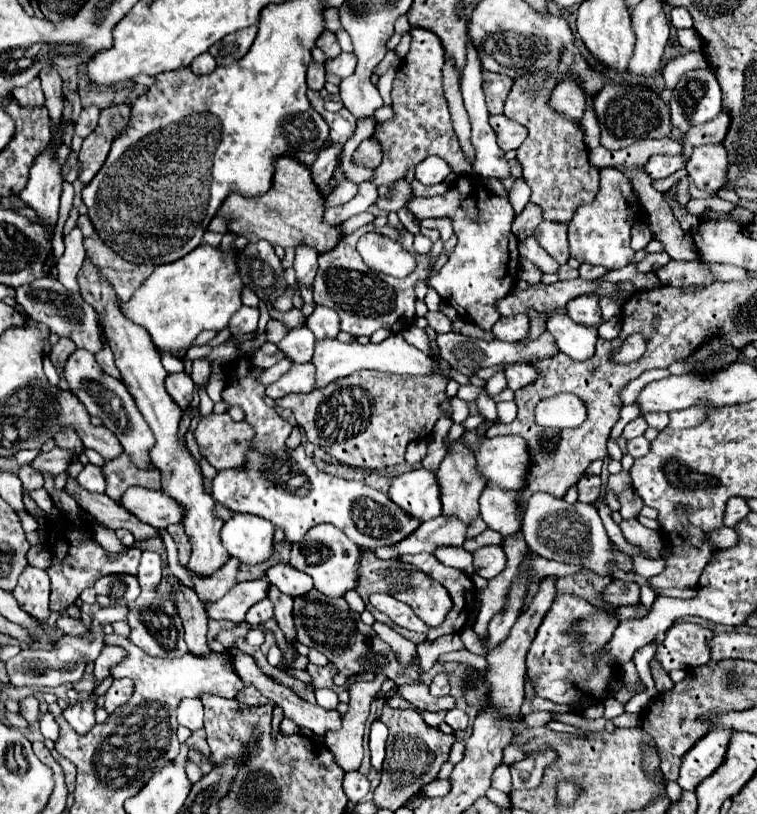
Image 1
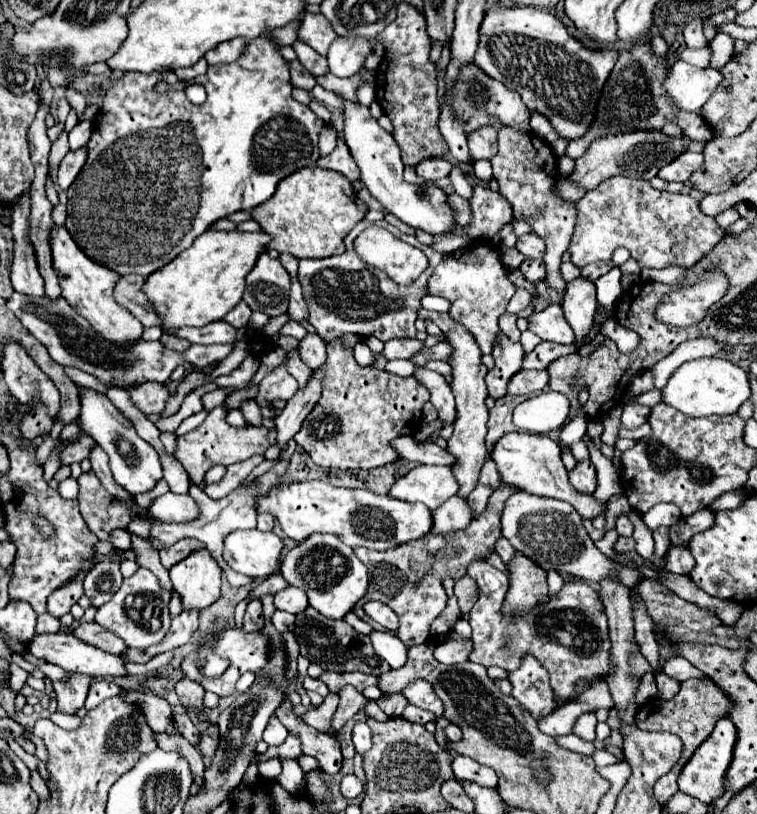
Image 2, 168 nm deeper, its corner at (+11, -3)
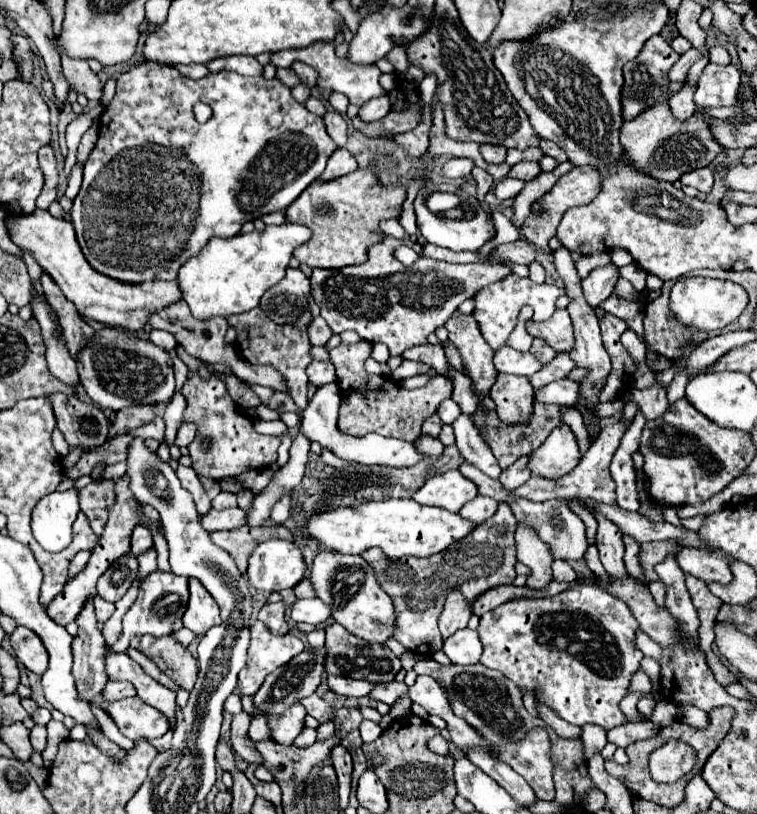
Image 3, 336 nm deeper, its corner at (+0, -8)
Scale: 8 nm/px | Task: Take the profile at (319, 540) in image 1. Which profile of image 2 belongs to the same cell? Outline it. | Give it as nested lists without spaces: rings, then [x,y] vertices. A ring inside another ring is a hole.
[[[322,533],[310,535],[306,541],[288,551],[286,559],[282,561],[282,575],[290,585],[306,591],[310,605],[328,619],[344,619],[368,589],[366,565],[362,565],[354,551],[338,537]]]

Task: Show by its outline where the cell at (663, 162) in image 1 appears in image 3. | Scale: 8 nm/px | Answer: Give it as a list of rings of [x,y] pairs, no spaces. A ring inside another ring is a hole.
[[[697,168],[697,170],[691,170],[687,174],[681,176],[681,182],[687,184],[687,186],[693,186],[697,188],[699,192],[711,192],[711,186],[713,186],[713,170],[711,168]]]

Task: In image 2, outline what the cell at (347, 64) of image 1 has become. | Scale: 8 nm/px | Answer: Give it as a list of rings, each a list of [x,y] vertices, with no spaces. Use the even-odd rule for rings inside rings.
[[[336,37],[328,51],[328,67],[338,77],[352,77],[364,67],[364,59],[372,53],[372,41],[362,37]]]

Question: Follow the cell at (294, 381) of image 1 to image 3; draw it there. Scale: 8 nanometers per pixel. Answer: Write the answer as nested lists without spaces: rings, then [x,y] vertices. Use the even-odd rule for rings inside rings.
[[[253,308],[245,314],[237,314],[237,316],[227,318],[227,320],[229,320],[231,326],[237,328],[237,342],[235,344],[241,352],[241,356],[245,360],[249,360],[251,364],[273,366],[275,370],[279,370],[283,374],[285,382],[287,382],[287,392],[291,394],[295,404],[301,410],[305,410],[305,406],[307,406],[307,388],[309,388],[305,368],[311,362],[311,356],[309,356],[311,342],[307,338],[307,330],[297,330],[291,324],[289,326],[279,326],[271,318],[267,318],[259,308]]]

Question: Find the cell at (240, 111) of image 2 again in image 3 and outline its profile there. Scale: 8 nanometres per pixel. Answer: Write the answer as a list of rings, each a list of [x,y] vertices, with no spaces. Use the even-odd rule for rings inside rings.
[[[141,62],[139,66],[135,66],[129,72],[119,76],[117,92],[115,92],[111,104],[103,110],[103,114],[99,118],[99,140],[85,162],[83,186],[81,186],[81,192],[77,194],[77,198],[73,200],[71,222],[75,226],[79,246],[85,254],[87,262],[101,274],[121,280],[121,282],[129,282],[129,284],[137,284],[143,280],[175,280],[177,270],[189,258],[193,258],[209,242],[209,238],[213,238],[213,236],[231,238],[231,236],[239,234],[239,230],[245,222],[257,220],[259,214],[263,216],[263,214],[271,214],[277,210],[285,210],[313,180],[317,180],[321,176],[329,156],[335,150],[337,150],[337,146],[325,132],[323,118],[309,112],[303,104],[299,104],[291,96],[291,88],[277,82],[277,78],[265,80],[263,76],[241,76],[235,72],[221,70],[221,72],[209,74],[201,80],[191,80],[191,78],[185,78],[183,74],[179,74],[173,66],[157,66],[153,62]],[[197,102],[209,104],[213,110],[211,118],[203,124],[195,120],[193,106]]]

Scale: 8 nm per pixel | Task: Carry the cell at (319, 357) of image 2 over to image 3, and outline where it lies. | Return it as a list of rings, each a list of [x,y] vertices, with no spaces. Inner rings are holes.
[[[313,360],[307,366],[307,376],[309,376],[309,382],[313,386],[323,386],[323,384],[335,382],[335,366],[333,366],[333,362]]]

